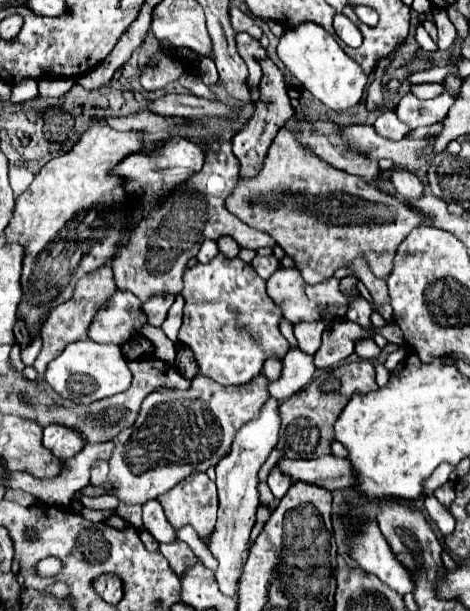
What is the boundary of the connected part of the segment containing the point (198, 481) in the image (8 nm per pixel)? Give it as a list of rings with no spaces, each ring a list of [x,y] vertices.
[[[206,473],[190,475],[180,481],[176,487],[158,497],[166,511],[168,523],[172,523],[174,531],[184,525],[192,525],[200,539],[208,537],[216,523],[218,495],[216,485]]]

